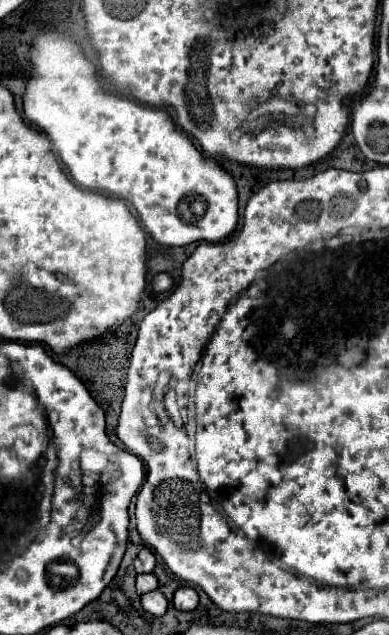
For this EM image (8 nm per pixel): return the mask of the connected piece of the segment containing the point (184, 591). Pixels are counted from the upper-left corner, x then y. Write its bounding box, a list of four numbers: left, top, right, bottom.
[173,586,199,612]

